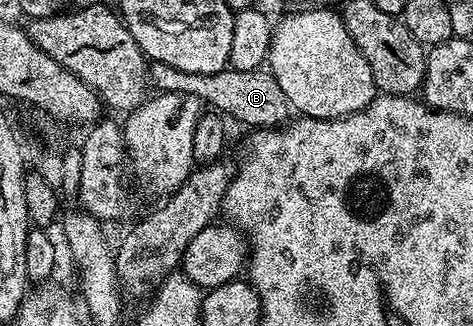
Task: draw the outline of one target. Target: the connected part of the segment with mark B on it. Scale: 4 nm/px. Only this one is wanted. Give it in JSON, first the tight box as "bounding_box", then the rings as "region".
{"bounding_box":[150,62,290,129],"region":[[[155,62],[150,68],[150,84],[157,93],[177,92],[190,94],[198,98],[201,105],[215,110],[225,117],[233,116],[249,129],[278,128],[290,116],[290,105],[286,94],[282,94],[282,86],[278,86],[272,73],[255,68],[254,70],[234,70],[226,67],[214,74],[186,74],[184,70],[174,70],[174,66],[166,66],[166,62]]]}

